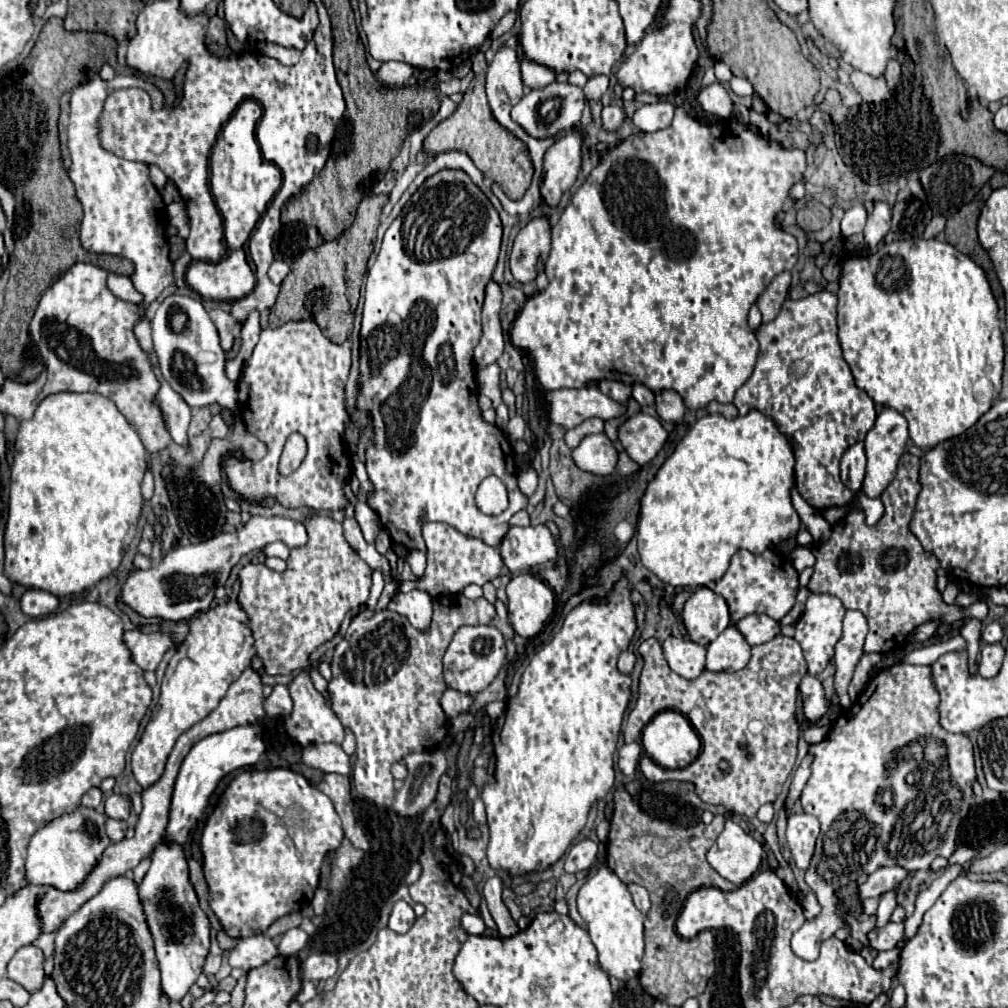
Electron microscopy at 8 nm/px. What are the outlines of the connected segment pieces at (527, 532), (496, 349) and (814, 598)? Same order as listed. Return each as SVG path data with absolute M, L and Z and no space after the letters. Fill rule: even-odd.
M545 524L539 526L511 526L499 544L499 554L503 564L517 574L519 570L529 570L531 566L545 564L557 558L555 538Z
M491 280L485 288L485 304L483 304L483 336L479 346L475 348L475 366L477 370L487 368L503 354L503 330L499 322L501 310L501 288L495 280Z
M811 594L809 596L805 610L803 610L799 622L795 624L795 640L803 648L803 656L807 660L809 674L821 674L827 668L827 664L831 662L835 644L837 644L837 640L841 640L841 624L843 624L845 612L847 610L837 596L831 596L831 594Z

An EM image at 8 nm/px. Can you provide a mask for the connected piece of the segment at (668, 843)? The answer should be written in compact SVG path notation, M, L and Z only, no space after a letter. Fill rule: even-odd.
M619 786L615 790L615 812L611 818L611 832L607 838L607 866L625 882L639 884L647 888L651 896L651 910L645 924L645 954L639 982L643 990L659 1002L669 1006L683 1006L687 998L697 998L703 994L709 978L715 972L715 938L709 930L699 932L699 936L685 940L675 932L675 920L683 900L701 886L717 886L725 892L735 886L721 878L705 860L705 852L723 832L725 818L715 816L707 826L699 822L697 826L679 828L671 822L661 822L649 818L629 796L629 792Z

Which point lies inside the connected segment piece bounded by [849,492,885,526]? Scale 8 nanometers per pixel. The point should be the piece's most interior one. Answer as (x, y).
(873, 509)

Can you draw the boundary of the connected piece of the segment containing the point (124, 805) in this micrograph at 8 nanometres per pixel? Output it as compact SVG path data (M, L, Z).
M111 794L111 796L105 800L105 814L107 814L109 818L127 820L127 818L129 818L129 812L131 812L131 802L129 802L129 798L119 796L119 794Z

